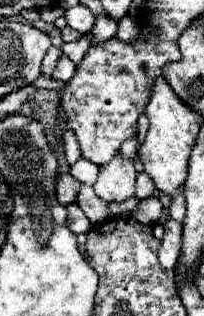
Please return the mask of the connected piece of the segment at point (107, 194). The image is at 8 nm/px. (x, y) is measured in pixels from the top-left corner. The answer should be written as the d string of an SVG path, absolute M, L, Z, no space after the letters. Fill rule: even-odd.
M117 151L113 161L99 167L99 179L93 189L105 201L123 201L135 195L135 175L133 161Z

